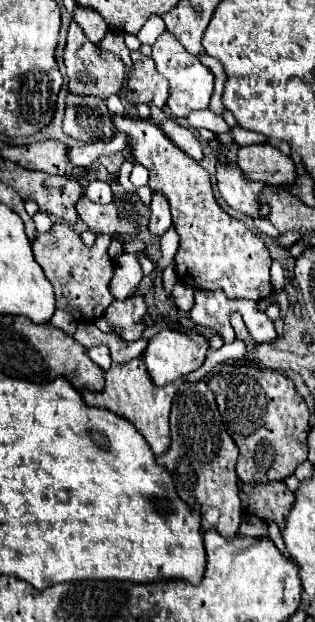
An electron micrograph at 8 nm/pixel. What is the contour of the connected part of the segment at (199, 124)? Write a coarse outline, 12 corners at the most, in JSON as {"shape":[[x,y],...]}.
{"shape":[[210,109],[190,113],[188,121],[196,129],[212,133],[230,131],[220,115]]}

